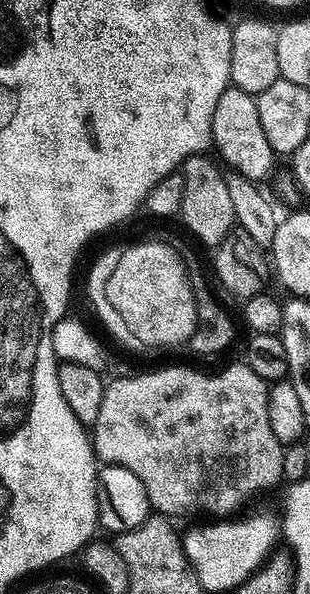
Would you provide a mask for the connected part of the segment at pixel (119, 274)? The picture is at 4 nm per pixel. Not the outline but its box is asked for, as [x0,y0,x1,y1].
[110,240,198,348]

